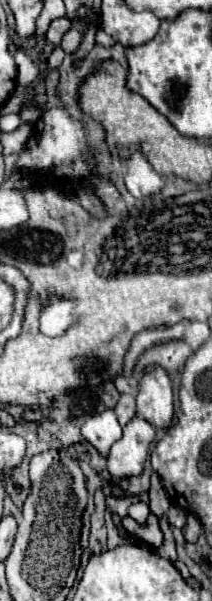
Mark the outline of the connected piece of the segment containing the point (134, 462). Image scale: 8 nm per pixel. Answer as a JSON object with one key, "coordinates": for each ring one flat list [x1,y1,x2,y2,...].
{"coordinates":[[135,417,123,427,123,437,111,447,107,469,115,477,139,477,149,455,149,445,155,439,155,427,145,419]]}

